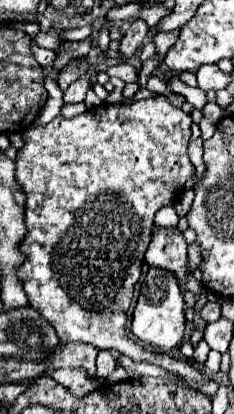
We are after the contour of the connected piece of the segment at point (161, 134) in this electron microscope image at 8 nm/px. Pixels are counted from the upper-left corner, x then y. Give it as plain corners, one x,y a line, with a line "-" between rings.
154,95
154,97
134,101
132,105
100,105
96,109
88,109
86,113
82,113
78,117
72,117
72,119
66,119
66,117
58,115
46,125
28,127
26,133
24,133
24,145
18,149
18,155
16,155
16,181
20,183
20,187
26,193
26,217
24,217
24,221
26,221
26,229
28,229
26,237
20,243
20,253
24,255
24,263
20,267
16,267
16,275
24,285
24,291
28,295
30,305
36,307
54,325
54,329
58,331
58,337
60,337
62,343
82,341
82,343
92,343
98,349
118,351
118,353
128,355
130,359
134,359
138,363
152,363
156,367
162,367
162,369
178,375
182,381
186,381
188,385
194,387
194,385
206,385
212,379
208,375
204,375
188,359
178,359
178,357
172,357
168,353
156,353
156,351
144,349
126,331
126,321
128,321
126,313
128,313
130,299
132,299
132,287
140,279
140,273
142,273
144,253
148,249
150,235
152,235
152,229
154,229
154,215
160,207
172,203
174,197
184,189
184,183
194,175
194,165
188,159
190,125
192,125
192,117
188,113
174,107
164,95

